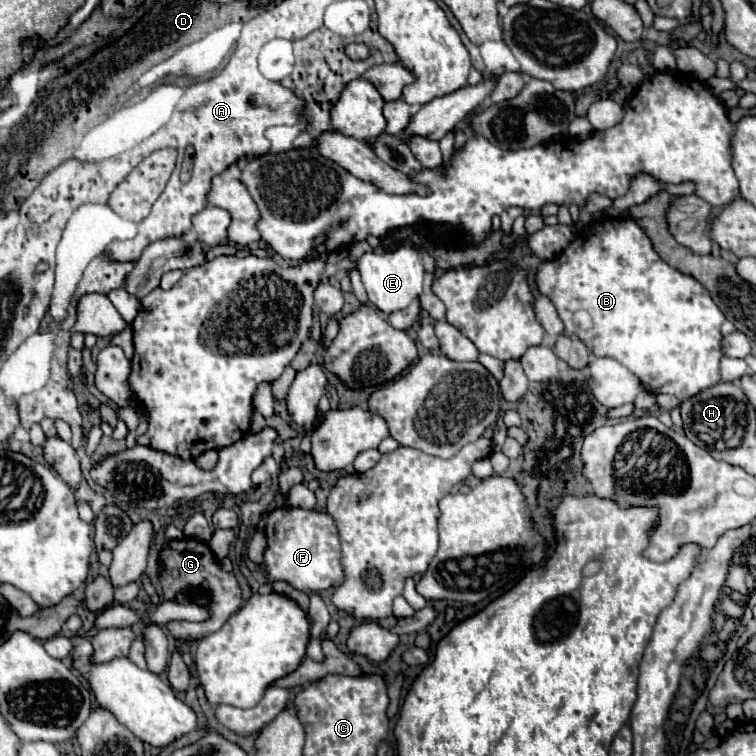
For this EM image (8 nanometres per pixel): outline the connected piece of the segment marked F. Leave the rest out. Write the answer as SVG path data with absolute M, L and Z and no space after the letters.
M276 508L268 514L264 528L268 546L260 572L268 582L288 582L300 592L322 592L344 580L340 566L340 540L334 520L328 514L308 512L302 508Z

